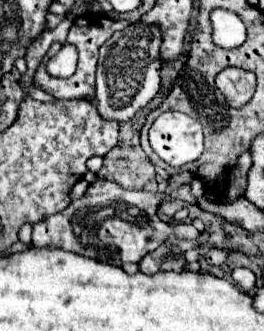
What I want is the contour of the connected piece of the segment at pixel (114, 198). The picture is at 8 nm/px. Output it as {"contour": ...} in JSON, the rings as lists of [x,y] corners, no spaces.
{"contour":[[[99,178],[89,186],[87,194],[73,200],[63,212],[53,214],[33,224],[35,248],[61,248],[81,256],[89,256],[103,264],[123,266],[127,262],[139,262],[145,254],[159,248],[169,236],[197,240],[199,232],[191,224],[167,224],[159,218],[157,206],[163,202],[161,194],[135,192],[117,186],[115,182]]]}

